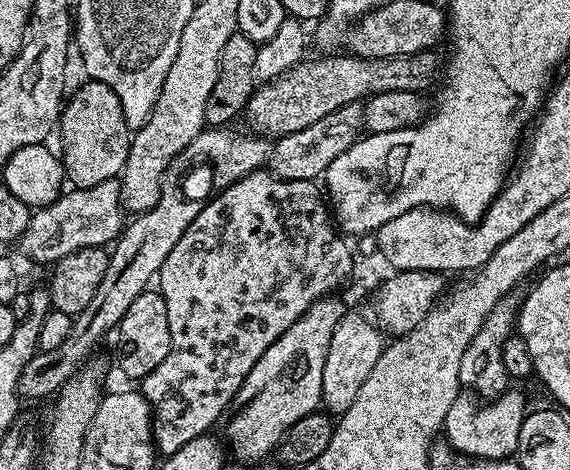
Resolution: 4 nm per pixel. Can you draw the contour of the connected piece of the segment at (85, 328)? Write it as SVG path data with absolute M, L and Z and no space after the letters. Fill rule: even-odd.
M165 169L162 175L162 185L159 187L157 205L153 209L140 212L124 226L119 238L112 246L105 274L97 292L79 315L72 318L68 333L61 343L53 348L36 352L32 361L25 365L18 381L18 393L22 400L50 398L58 394L65 381L76 374L85 360L96 347L101 337L118 326L128 311L129 305L140 293L148 288L148 283L158 274L165 257L173 251L185 230L193 223L203 208L204 202L199 199L189 199L181 192L181 184L186 178L184 173L175 173Z

